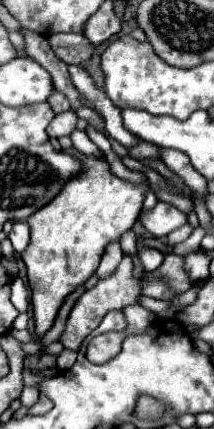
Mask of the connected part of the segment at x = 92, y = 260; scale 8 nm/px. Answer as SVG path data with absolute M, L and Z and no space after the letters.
M62 149L64 153L76 157L84 169L80 169L66 185L62 193L32 213L26 221L30 225L30 243L22 253L22 261L28 269L28 281L32 291L32 307L36 333L44 335L64 301L78 285L86 283L86 279L98 269L104 247L112 239L120 239L124 231L128 231L142 209L142 201L150 191L150 185L134 185L126 179L118 179L106 157L86 157L72 149Z

